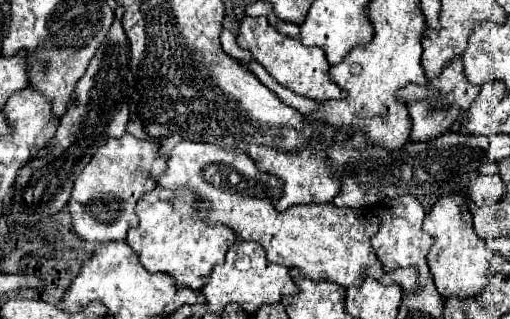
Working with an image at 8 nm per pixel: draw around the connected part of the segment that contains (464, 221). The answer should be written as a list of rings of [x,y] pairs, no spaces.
[[[448,194],[436,200],[432,210],[424,218],[424,230],[434,236],[434,246],[428,252],[428,266],[438,292],[458,298],[470,298],[480,294],[488,284],[488,266],[492,250],[486,240],[480,240],[472,228],[472,214],[468,198],[462,194]]]

